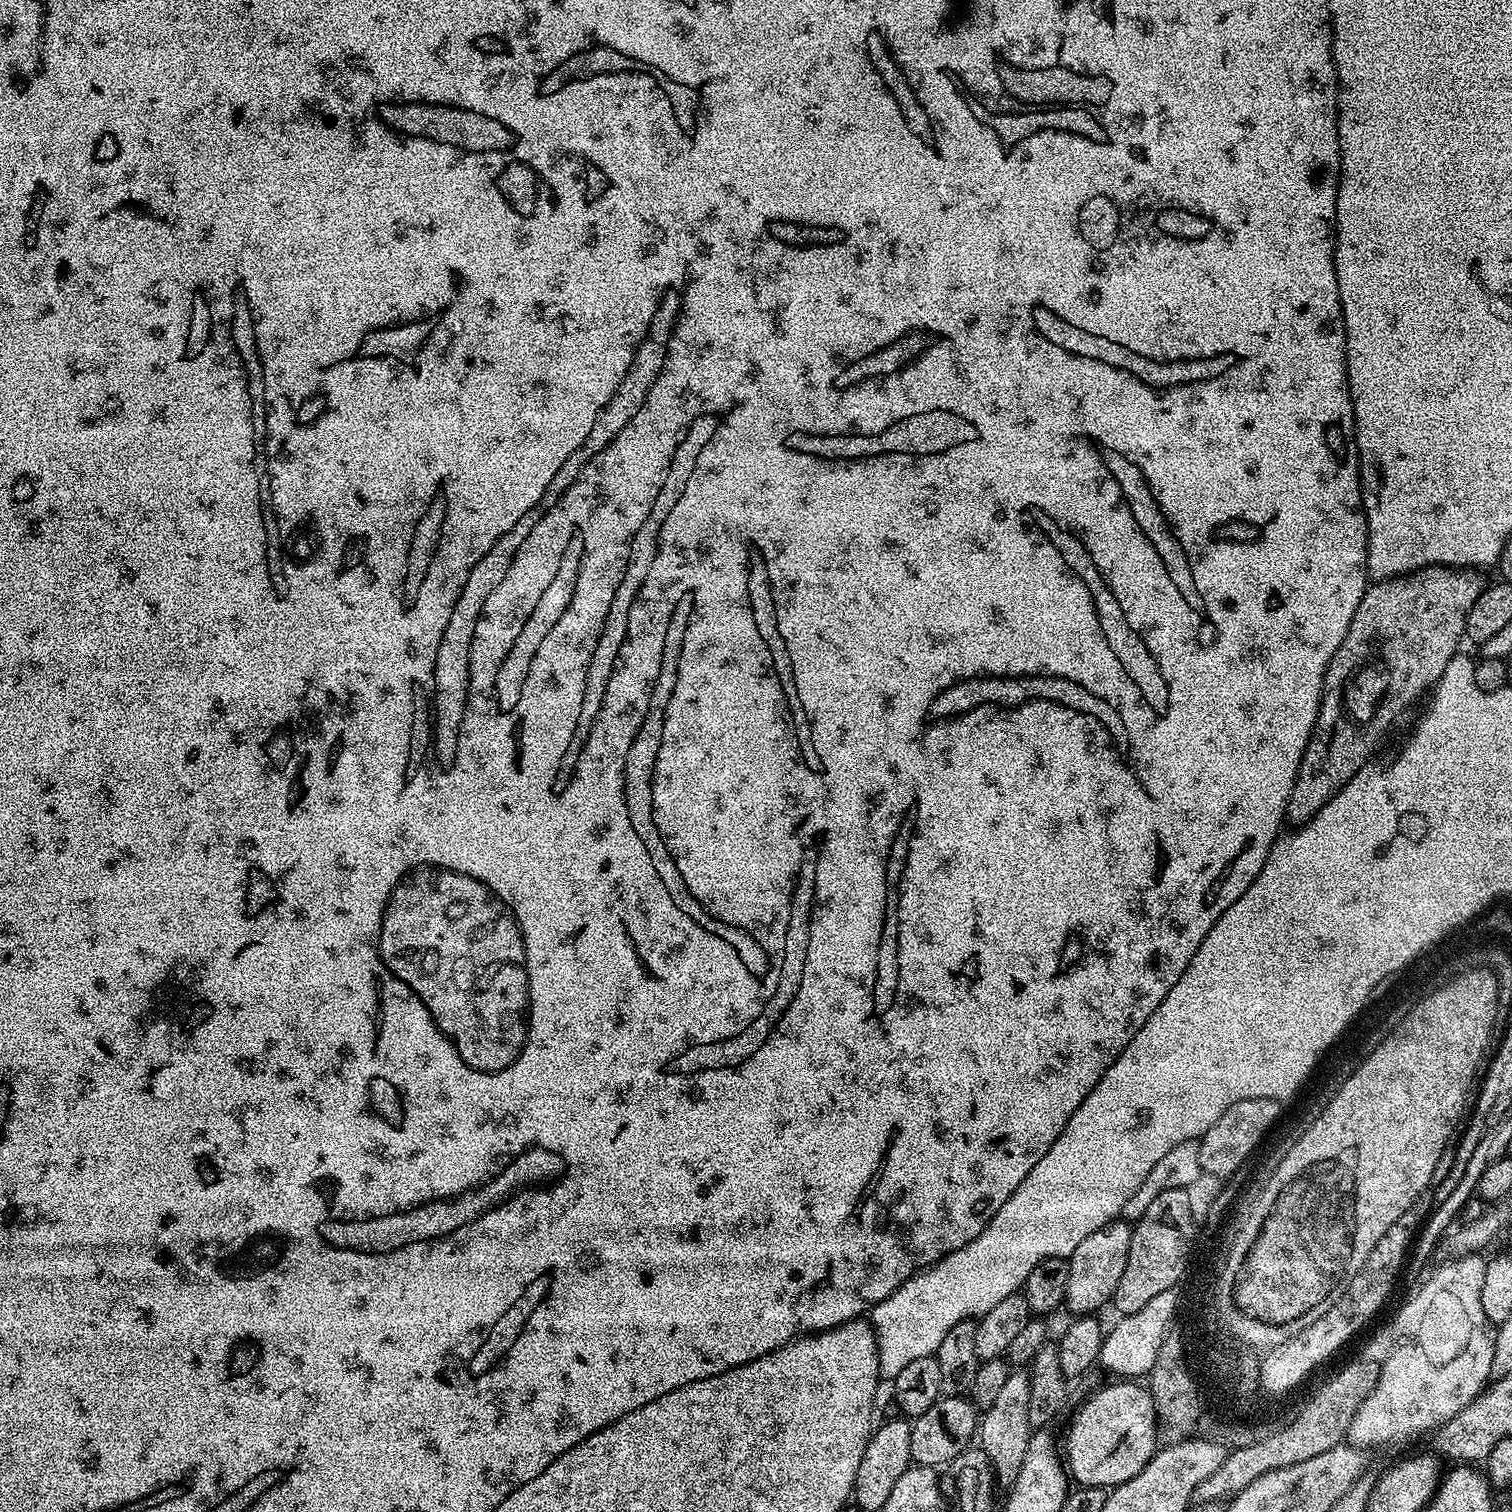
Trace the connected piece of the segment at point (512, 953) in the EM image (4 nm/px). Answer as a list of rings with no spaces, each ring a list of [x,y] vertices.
[[[440,872],[440,876],[412,876],[396,896],[392,896],[392,908],[388,908],[388,924],[384,924],[384,956],[388,960],[396,960],[392,968],[396,968],[396,976],[406,984],[412,984],[428,1004],[432,1004],[430,1014],[444,1035],[451,1040],[458,1050],[462,1062],[479,1072],[501,1072],[518,1059],[524,1048],[526,1039],[526,1017],[528,1014],[528,968],[524,964],[524,938],[520,935],[520,926],[512,912],[504,912],[506,905],[500,900],[492,900],[480,884],[472,884],[472,880],[464,880],[464,876],[448,876],[448,872]]]

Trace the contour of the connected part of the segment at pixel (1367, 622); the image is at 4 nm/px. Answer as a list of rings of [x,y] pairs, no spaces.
[[[1437,566],[1434,568],[1422,568],[1418,572],[1408,573],[1407,576],[1397,576],[1394,580],[1375,581],[1364,591],[1362,602],[1358,602],[1358,610],[1354,610],[1350,630],[1346,630],[1346,638],[1342,638],[1342,646],[1338,646],[1338,650],[1334,654],[1332,661],[1328,663],[1328,669],[1324,675],[1324,693],[1320,699],[1318,718],[1315,726],[1312,727],[1312,737],[1309,738],[1306,750],[1302,754],[1302,762],[1298,766],[1294,790],[1288,799],[1286,816],[1289,821],[1293,820],[1293,825],[1305,824],[1310,817],[1318,814],[1318,810],[1322,810],[1322,806],[1326,806],[1326,802],[1330,802],[1330,798],[1334,798],[1334,794],[1338,794],[1338,790],[1342,790],[1342,786],[1346,786],[1346,782],[1350,782],[1350,778],[1354,778],[1356,771],[1359,768],[1363,768],[1365,764],[1373,759],[1372,751],[1379,746],[1380,739],[1384,736],[1384,731],[1395,722],[1396,715],[1403,708],[1410,707],[1420,695],[1423,697],[1429,689],[1436,685],[1438,678],[1442,678],[1442,670],[1446,670],[1446,662],[1450,662],[1450,658],[1457,656],[1459,648],[1456,647],[1459,646],[1460,640],[1465,639],[1464,627],[1466,626],[1470,606],[1474,606],[1476,599],[1485,590],[1486,580],[1483,580],[1480,576],[1483,575],[1476,570],[1457,570]]]

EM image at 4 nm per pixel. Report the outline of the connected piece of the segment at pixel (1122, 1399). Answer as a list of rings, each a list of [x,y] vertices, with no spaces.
[[[1112,1382],[1100,1388],[1076,1413],[1062,1440],[1066,1471],[1081,1488],[1111,1490],[1130,1482],[1158,1451],[1158,1421],[1149,1389],[1140,1382]]]

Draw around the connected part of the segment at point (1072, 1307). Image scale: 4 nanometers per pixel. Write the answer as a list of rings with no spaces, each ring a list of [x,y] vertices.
[[[1115,1220],[1089,1235],[1068,1258],[1070,1278],[1066,1282],[1064,1304],[1072,1314],[1096,1314],[1099,1308],[1111,1301],[1112,1292],[1118,1286],[1118,1278],[1126,1268],[1129,1257],[1132,1227],[1126,1221]]]

